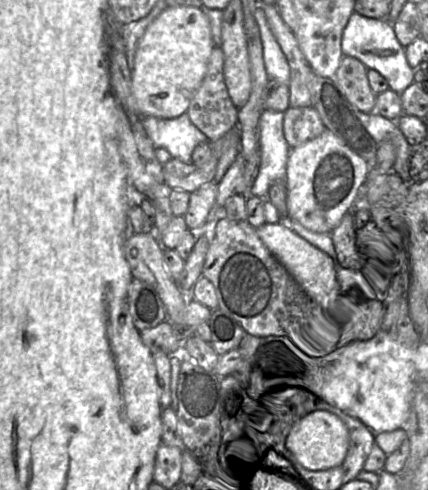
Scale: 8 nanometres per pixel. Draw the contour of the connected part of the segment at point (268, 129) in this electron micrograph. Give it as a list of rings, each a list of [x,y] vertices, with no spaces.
[[[264,110],[259,120],[259,153],[261,165],[258,176],[248,196],[268,198],[270,186],[277,181],[285,183],[288,156],[291,151],[283,133],[284,112]]]

